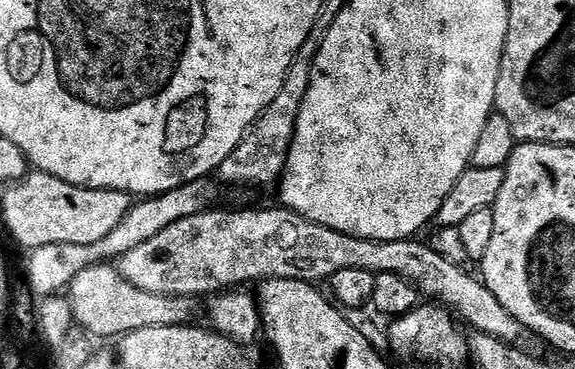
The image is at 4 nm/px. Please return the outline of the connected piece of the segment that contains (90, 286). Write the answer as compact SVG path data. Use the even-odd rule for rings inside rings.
M104 264L77 272L65 297L72 308L74 325L87 331L92 339L112 338L118 340L137 328L161 328L162 326L185 326L192 321L197 306L194 298L157 296L153 292L141 292L133 288L129 280L119 275L114 265Z

